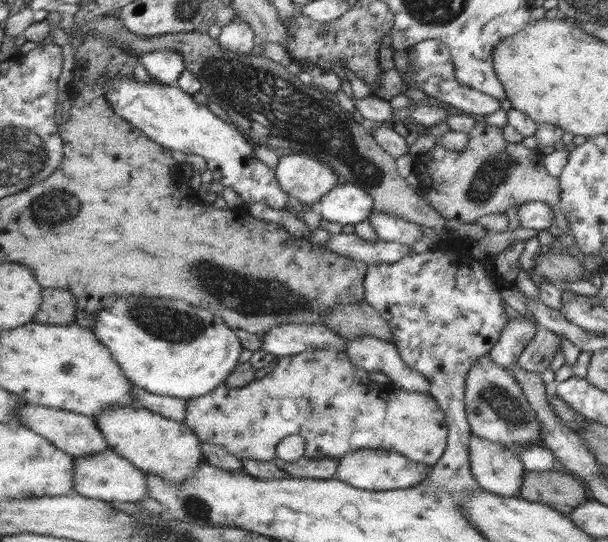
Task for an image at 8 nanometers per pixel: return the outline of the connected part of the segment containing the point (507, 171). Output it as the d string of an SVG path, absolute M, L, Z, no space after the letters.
M479 118L467 134L463 150L450 151L434 144L422 161L416 155L412 173L424 187L424 197L446 220L473 223L478 217L504 214L511 207L518 209L527 202L541 202L550 207L558 204L558 179L546 174L542 154L528 149L521 142L506 142L499 127L486 125Z

